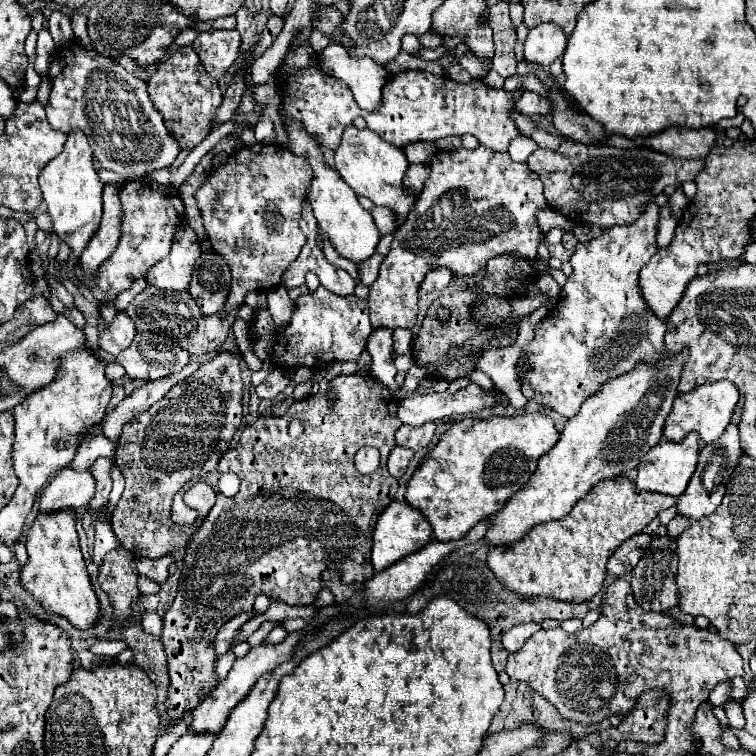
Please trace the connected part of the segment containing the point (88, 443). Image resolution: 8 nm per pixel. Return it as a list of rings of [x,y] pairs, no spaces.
[[[97,424],[95,428],[91,428],[91,432],[83,438],[77,454],[75,454],[75,460],[71,462],[71,468],[75,470],[85,470],[85,468],[91,468],[91,464],[101,458],[101,456],[115,456],[115,442],[107,440],[107,436],[103,436],[101,432],[101,424]]]

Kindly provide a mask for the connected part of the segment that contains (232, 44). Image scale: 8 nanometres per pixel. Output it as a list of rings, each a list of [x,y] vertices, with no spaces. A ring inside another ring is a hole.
[[[215,30],[211,34],[199,34],[193,42],[193,50],[199,54],[209,76],[219,80],[237,58],[241,38],[237,30]]]

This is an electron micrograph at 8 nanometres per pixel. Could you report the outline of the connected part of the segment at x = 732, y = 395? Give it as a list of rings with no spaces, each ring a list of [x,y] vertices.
[[[719,380],[713,384],[703,384],[699,388],[695,388],[689,394],[681,394],[679,398],[675,398],[673,402],[673,410],[665,420],[665,438],[671,442],[679,442],[683,440],[689,432],[699,432],[701,440],[705,444],[711,444],[715,440],[719,440],[719,436],[725,432],[725,428],[731,422],[731,416],[737,408],[741,400],[739,390],[735,390],[735,384],[731,384],[729,380]]]

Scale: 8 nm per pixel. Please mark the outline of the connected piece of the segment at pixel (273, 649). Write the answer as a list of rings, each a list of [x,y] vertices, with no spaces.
[[[293,632],[293,634],[287,634],[287,638],[275,646],[257,646],[257,648],[251,648],[243,658],[237,658],[233,662],[233,668],[229,670],[225,682],[221,682],[193,712],[191,712],[191,724],[189,724],[189,730],[195,732],[195,734],[211,734],[211,732],[219,732],[223,728],[223,722],[227,720],[227,716],[231,714],[231,710],[247,696],[247,692],[251,690],[251,686],[257,682],[259,676],[267,674],[267,672],[273,672],[279,664],[283,664],[285,660],[291,658],[293,654],[293,648],[297,644],[297,640],[303,636],[303,632]]]

